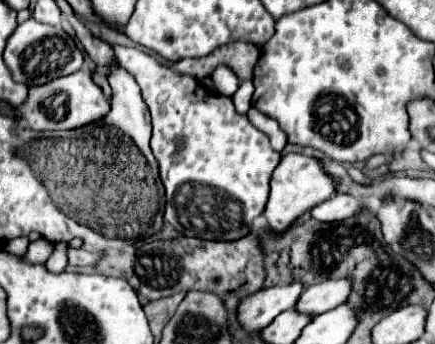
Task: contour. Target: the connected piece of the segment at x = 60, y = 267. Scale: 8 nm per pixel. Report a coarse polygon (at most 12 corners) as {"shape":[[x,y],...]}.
{"shape":[[59,242],[45,262],[53,274],[61,274],[67,266],[67,244]]}

